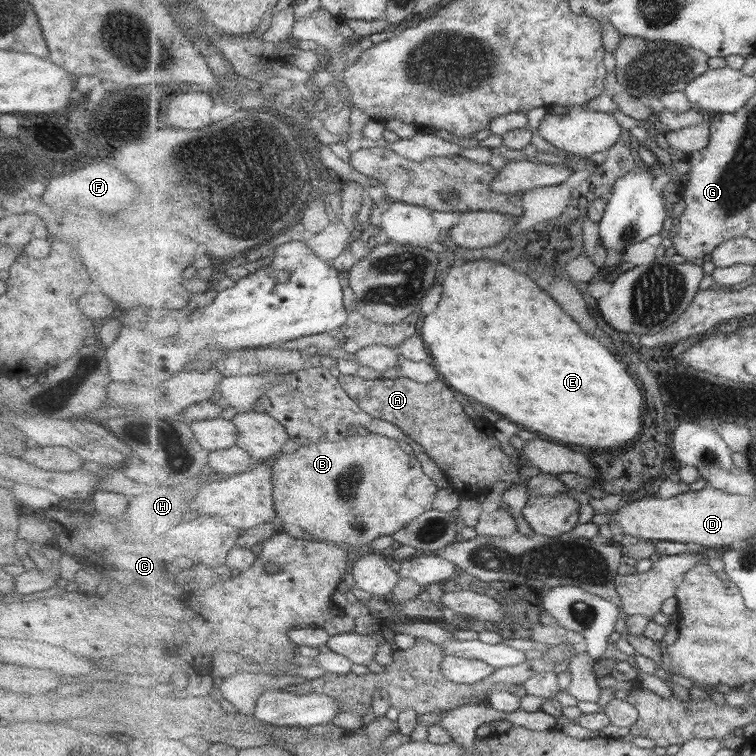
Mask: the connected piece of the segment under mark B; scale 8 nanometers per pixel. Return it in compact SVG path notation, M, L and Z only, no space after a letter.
M351 433L347 438L337 442L323 441L319 444L309 444L301 446L297 452L293 454L281 454L275 460L272 466L273 474L272 480L274 485L274 504L278 518L283 522L288 522L300 527L304 532L309 533L315 540L334 543L341 547L347 547L353 550L364 551L367 550L370 544L377 540L380 536L392 536L396 532L403 530L409 523L413 522L418 516L425 514L428 510L434 508L434 503L438 492L441 488L423 472L421 462L416 457L410 456L403 448L399 446L397 439L389 438L375 433L368 433L368 435L360 436Z

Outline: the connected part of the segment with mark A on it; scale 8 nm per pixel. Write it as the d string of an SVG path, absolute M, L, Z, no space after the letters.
M356 374L341 375L338 379L348 396L355 400L364 412L375 418L396 424L405 434L416 441L440 467L450 483L459 488L462 493L473 496L483 495L485 490L489 490L497 482L506 483L508 488L513 484L522 484L528 488L529 481L523 480L519 475L520 467L514 468L511 466L509 456L501 448L501 442L493 436L494 427L489 426L489 424L485 426L481 420L475 420L475 417L472 418L465 414L463 404L457 400L458 396L444 380L440 379L431 384L423 384L402 376L397 379L367 380Z

